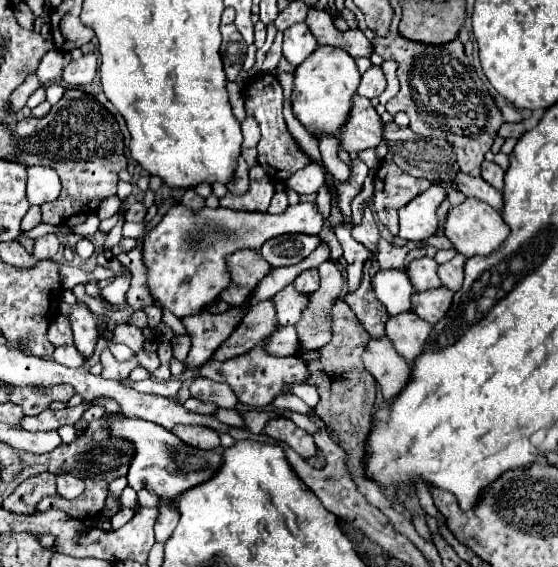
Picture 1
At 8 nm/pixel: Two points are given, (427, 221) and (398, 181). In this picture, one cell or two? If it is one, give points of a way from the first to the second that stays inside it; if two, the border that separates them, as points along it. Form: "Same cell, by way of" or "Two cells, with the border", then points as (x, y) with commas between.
Two cells, with the border (397, 235), (399, 232), (398, 210), (410, 202), (412, 198), (418, 196), (418, 194), (423, 194), (428, 190), (431, 183)

